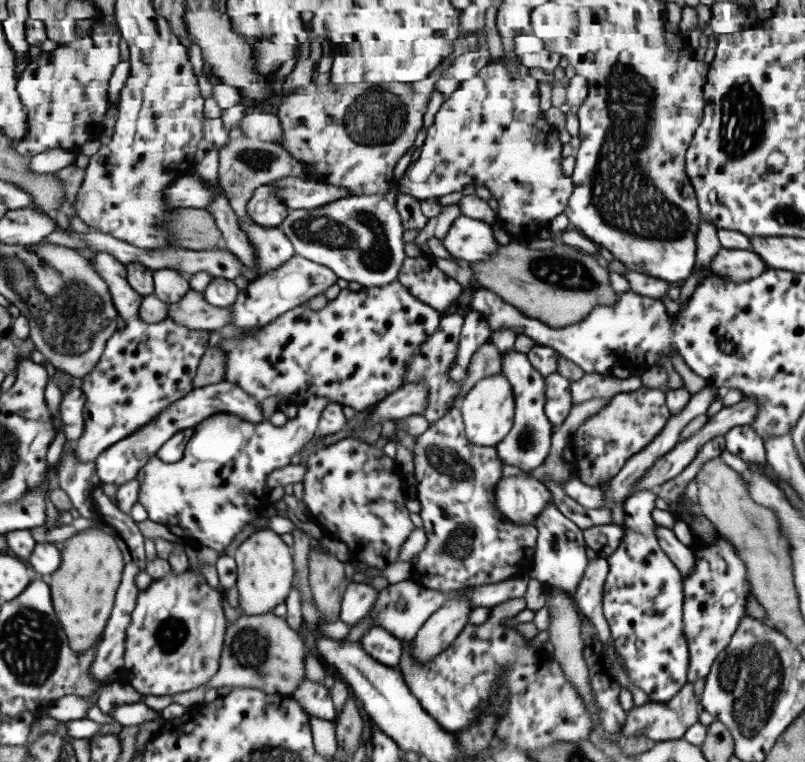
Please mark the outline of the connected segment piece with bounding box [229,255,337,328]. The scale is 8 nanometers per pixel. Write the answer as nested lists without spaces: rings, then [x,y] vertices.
[[[294,255],[276,269],[248,281],[245,289],[238,290],[235,300],[230,304],[230,324],[238,328],[262,327],[294,306],[307,302],[316,294],[323,293],[335,283],[337,276],[326,266],[311,262],[309,259]]]

